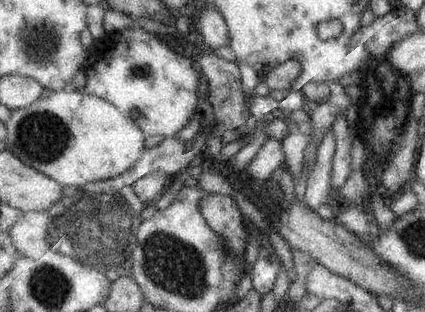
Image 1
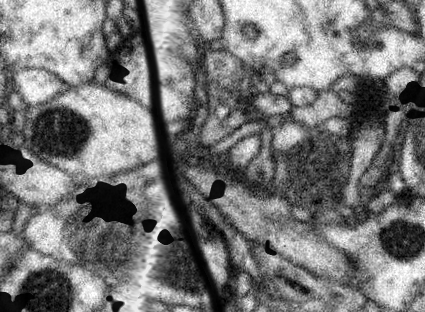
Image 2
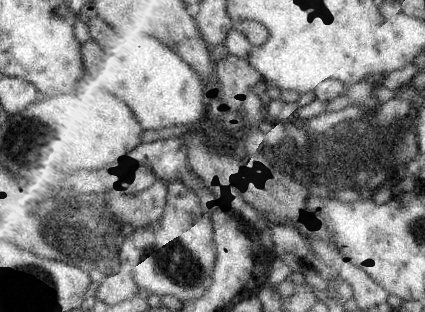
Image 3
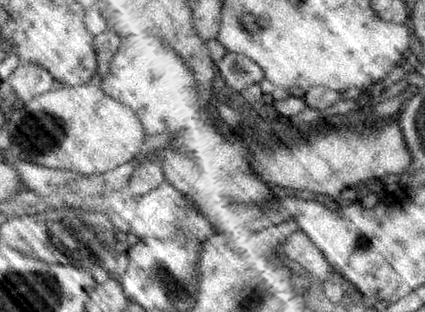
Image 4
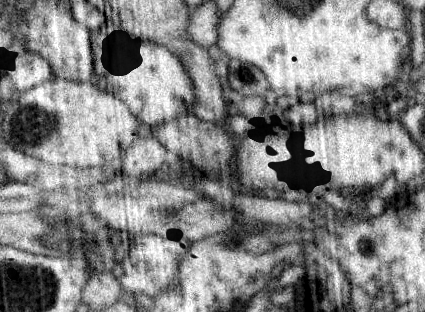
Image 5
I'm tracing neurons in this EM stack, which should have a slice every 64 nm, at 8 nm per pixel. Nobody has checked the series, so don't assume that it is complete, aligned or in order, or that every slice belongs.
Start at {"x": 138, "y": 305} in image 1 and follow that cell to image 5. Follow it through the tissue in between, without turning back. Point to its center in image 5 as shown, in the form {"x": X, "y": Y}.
{"x": 104, "y": 290}

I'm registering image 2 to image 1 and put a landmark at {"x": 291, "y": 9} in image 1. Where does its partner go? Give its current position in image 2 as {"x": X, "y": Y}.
{"x": 288, "y": 1}

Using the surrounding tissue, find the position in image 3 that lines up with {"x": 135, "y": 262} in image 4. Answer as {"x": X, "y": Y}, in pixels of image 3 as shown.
{"x": 129, "y": 256}

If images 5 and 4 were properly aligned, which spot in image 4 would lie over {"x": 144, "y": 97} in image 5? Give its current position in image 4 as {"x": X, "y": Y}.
{"x": 148, "y": 103}

